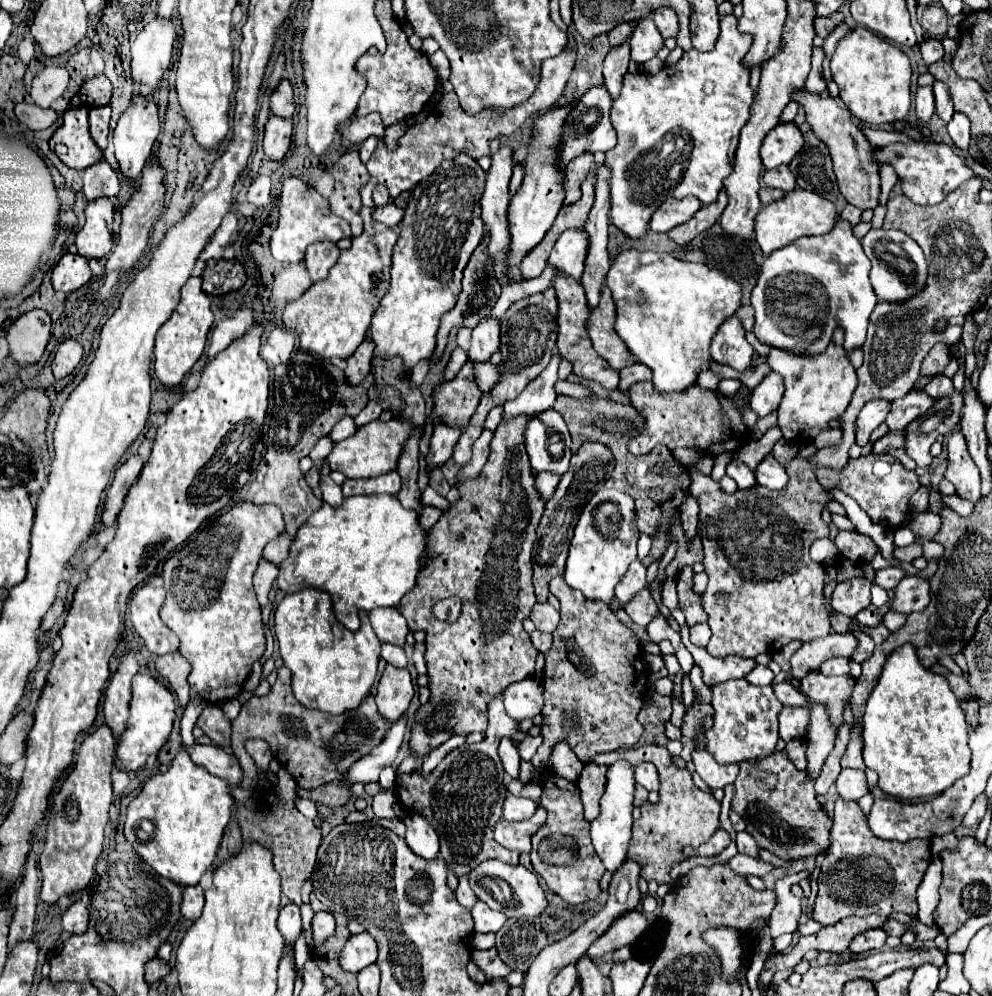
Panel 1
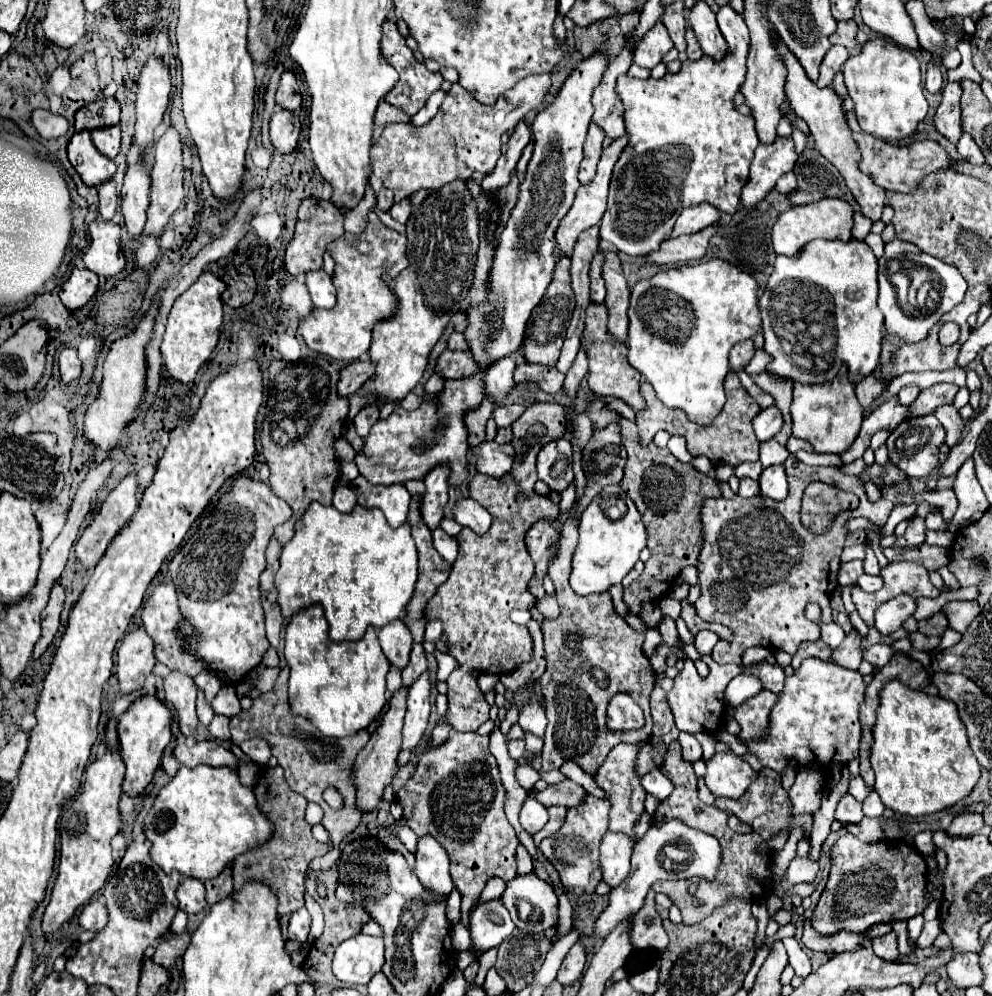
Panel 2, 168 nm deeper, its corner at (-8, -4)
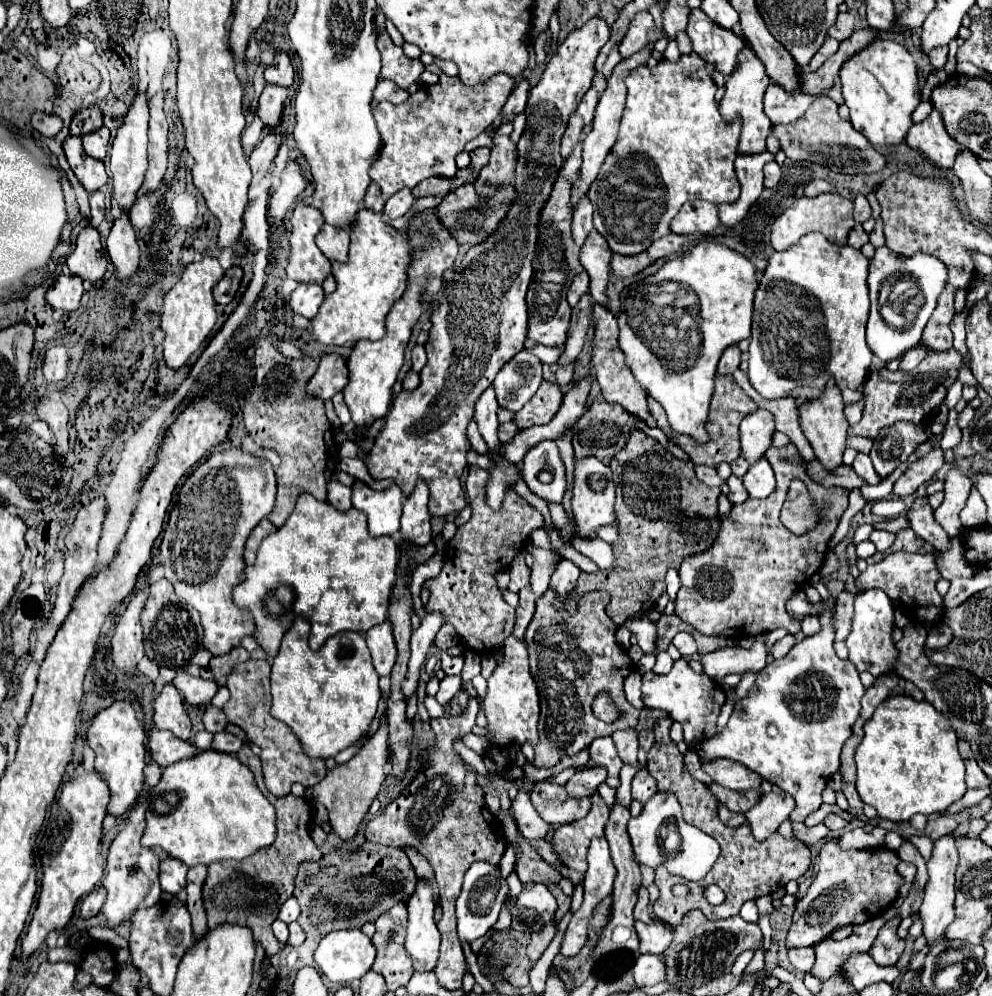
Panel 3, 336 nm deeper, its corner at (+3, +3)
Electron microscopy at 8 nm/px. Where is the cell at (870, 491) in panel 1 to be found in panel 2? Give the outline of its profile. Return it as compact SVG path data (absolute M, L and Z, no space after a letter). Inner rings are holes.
M815 482L805 488L803 506L801 506L801 524L807 526L809 532L829 530L833 518L841 510L853 510L857 506L857 496L851 492L843 492L835 486Z

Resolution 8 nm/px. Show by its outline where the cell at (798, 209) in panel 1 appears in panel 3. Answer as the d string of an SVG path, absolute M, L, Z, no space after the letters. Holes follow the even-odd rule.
M822 193L818 197L800 197L792 207L788 207L774 223L772 223L772 233L770 233L770 243L776 251L788 249L790 245L798 243L802 235L820 231L824 237L828 237L836 245L846 245L848 233L854 227L852 219L852 201L840 197L838 193Z

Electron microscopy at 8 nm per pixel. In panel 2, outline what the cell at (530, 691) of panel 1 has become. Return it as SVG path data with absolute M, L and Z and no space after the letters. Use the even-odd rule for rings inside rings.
M537 702L527 704L527 706L519 712L519 726L523 728L523 732L529 732L529 734L533 734L533 736L537 736L537 738L543 738L545 724L547 724L545 710L543 710Z

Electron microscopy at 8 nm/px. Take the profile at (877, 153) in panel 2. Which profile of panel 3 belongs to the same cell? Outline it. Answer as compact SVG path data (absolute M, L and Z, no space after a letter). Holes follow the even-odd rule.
M826 95L818 97L810 105L810 109L804 113L804 117L800 117L796 123L772 125L772 129L774 129L774 135L780 139L780 145L786 157L792 159L794 163L810 161L810 163L824 165L836 173L850 173L850 175L878 173L888 165L886 155L876 151L872 143L866 137L862 137L862 133L856 133L850 121L840 119L838 105Z

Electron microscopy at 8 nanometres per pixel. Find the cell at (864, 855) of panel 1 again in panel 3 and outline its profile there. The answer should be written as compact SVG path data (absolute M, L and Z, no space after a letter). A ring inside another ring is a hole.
M830 839L820 849L820 869L806 895L796 903L792 917L792 927L786 937L786 945L806 947L816 945L832 935L836 927L860 925L878 915L882 915L900 895L904 877L898 873L900 857L886 849L850 849L844 851L838 845L838 839Z

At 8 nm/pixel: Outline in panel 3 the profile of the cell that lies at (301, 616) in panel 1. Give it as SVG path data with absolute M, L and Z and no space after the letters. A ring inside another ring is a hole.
M296 617L292 627L284 633L280 651L272 663L272 715L286 725L300 737L304 751L310 757L334 757L338 751L354 745L362 733L368 731L380 701L380 687L378 687L378 673L372 665L370 649L364 641L362 633L348 631L336 633L330 637L318 651L308 647L308 633L310 623L304 617Z

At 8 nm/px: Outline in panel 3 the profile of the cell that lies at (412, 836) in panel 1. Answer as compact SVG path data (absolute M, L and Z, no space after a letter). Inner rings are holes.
M418 877L416 889L408 899L408 935L406 949L416 971L432 971L436 967L440 933L434 923L432 887Z

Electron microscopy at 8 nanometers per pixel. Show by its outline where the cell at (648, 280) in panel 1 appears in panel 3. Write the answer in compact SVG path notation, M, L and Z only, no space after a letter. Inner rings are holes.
M698 243L646 277L642 289L624 291L622 311L618 315L620 349L626 355L626 365L632 375L664 407L670 427L676 433L686 433L696 441L708 439L704 423L714 393L718 359L728 345L750 337L752 299L758 285L754 273L754 265L744 255L724 245ZM668 281L674 281L678 319L670 319L668 313L656 311L652 307L650 289L646 287Z

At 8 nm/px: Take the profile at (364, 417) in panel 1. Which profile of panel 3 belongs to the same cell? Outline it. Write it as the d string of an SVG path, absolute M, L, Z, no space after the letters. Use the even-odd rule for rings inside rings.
M338 393L338 395L334 395L334 409L336 409L336 415L338 415L338 419L342 421L342 425L346 425L346 423L350 423L350 409L348 409L348 405L344 403L344 397L342 397L342 393Z

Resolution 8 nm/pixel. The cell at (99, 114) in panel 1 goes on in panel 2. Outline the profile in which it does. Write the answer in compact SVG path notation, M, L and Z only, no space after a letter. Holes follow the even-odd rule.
M119 126L95 128L95 130L91 130L91 140L101 154L105 154L107 158L113 160L119 152Z

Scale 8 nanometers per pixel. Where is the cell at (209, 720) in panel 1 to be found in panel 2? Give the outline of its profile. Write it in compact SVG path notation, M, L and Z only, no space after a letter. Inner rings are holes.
M215 716L207 728L209 728L209 732L217 740L221 740L221 742L229 742L231 740L231 734L229 734L229 718L227 716Z

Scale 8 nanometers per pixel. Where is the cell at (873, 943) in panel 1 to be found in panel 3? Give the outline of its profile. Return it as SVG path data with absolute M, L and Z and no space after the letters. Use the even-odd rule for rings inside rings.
M886 923L878 932L878 937L874 939L872 949L868 954L878 965L894 965L904 951L904 941L896 935L896 925Z

